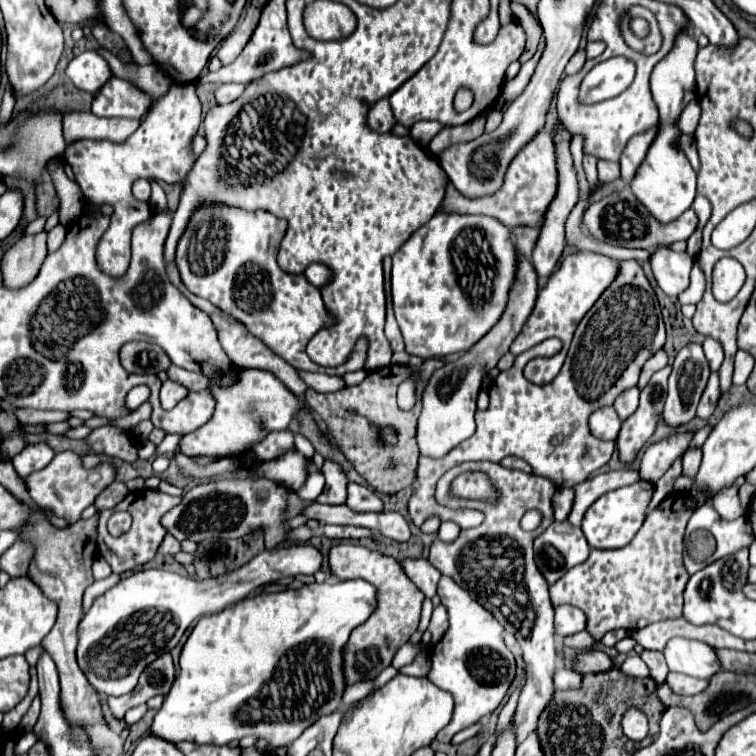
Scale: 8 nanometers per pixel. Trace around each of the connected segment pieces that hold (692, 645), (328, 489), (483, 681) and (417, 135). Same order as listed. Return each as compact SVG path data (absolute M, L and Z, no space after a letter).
M674 637L664 649L668 669L696 679L710 679L722 669L716 649L694 639Z
M326 461L324 463L324 477L326 477L326 487L324 487L322 495L316 501L326 503L326 505L342 505L342 503L346 503L348 479L342 473L340 465L336 465L332 461Z
M442 575L438 581L438 597L448 611L450 627L432 649L432 667L428 679L436 687L454 695L454 717L450 725L436 735L438 743L450 743L458 731L486 719L502 703L516 677L516 661L502 641L502 625L498 625L498 621L494 621L494 617L482 609L482 605L478 605L446 575Z
M420 121L418 125L410 127L410 137L418 145L428 145L430 139L434 137L434 133L438 133L438 129L442 129L442 125L438 125L436 121Z

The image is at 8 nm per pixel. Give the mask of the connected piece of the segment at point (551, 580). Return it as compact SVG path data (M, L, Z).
M554 521L542 535L534 539L536 565L548 585L554 585L568 569L588 559L590 547L584 533L568 521Z

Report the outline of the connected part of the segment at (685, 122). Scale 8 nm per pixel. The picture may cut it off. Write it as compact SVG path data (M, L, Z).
M694 99L694 101L690 101L686 105L686 109L680 115L680 129L682 129L682 133L692 135L696 131L696 127L698 127L698 121L700 121L700 105Z

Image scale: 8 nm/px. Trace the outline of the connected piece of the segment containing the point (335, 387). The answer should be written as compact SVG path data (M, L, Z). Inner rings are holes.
M298 371L298 373L308 388L320 391L320 393L334 393L344 387L342 377L332 377L332 375L322 375L322 373L306 373L306 371Z

